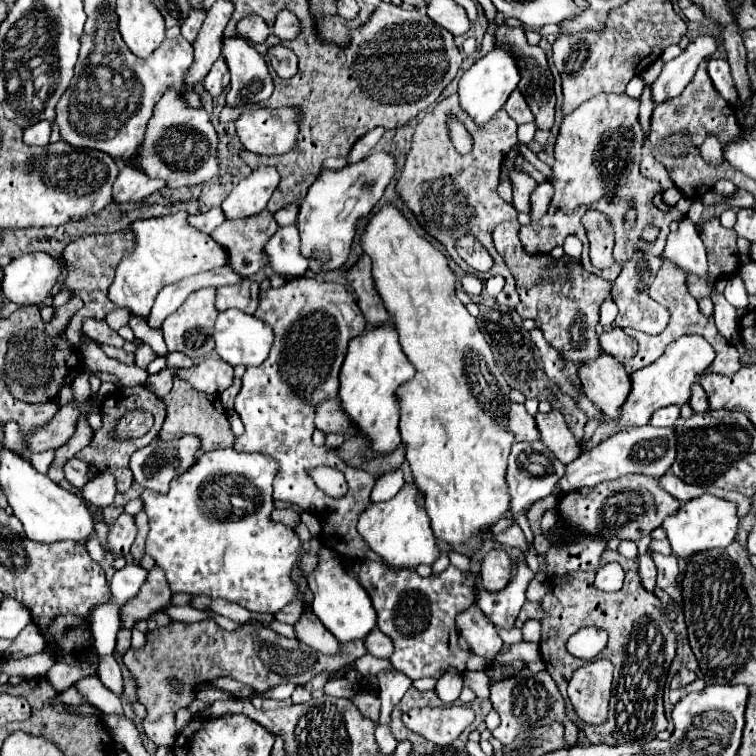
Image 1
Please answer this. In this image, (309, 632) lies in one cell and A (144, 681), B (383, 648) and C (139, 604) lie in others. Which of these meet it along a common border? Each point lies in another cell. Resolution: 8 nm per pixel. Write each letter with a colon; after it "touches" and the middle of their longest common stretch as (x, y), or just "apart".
A: touches (319, 651)
B: apart
C: apart

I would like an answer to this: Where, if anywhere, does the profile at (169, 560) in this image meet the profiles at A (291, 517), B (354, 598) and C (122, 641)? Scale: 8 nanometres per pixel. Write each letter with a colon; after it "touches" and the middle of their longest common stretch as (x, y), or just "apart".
A: touches (278, 521)
B: touches (314, 568)
C: apart

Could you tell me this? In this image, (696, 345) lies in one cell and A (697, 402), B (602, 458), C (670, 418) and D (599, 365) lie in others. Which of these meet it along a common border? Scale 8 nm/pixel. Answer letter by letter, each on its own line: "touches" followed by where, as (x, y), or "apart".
A: touches (690, 391)
B: touches (634, 427)
C: touches (662, 408)
D: touches (625, 397)

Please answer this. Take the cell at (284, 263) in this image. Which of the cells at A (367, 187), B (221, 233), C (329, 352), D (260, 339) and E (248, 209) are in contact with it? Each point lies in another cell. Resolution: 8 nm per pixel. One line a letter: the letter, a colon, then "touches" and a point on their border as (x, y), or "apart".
A: touches (300, 248)
B: touches (265, 245)
C: touches (297, 276)
D: apart
E: apart

